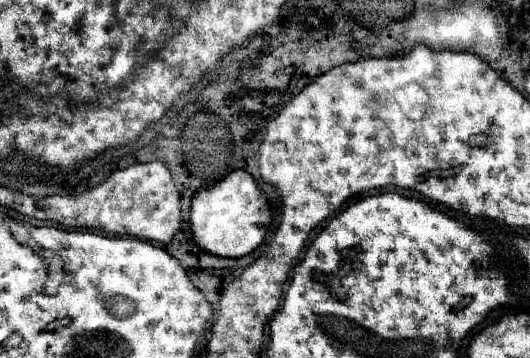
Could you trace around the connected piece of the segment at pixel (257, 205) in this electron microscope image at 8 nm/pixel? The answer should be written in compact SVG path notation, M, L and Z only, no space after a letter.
M246 170L230 172L216 186L200 190L192 200L190 226L194 240L202 250L216 256L240 258L250 254L262 244L270 224L272 224L272 208L266 196L256 186L252 174L248 174Z

